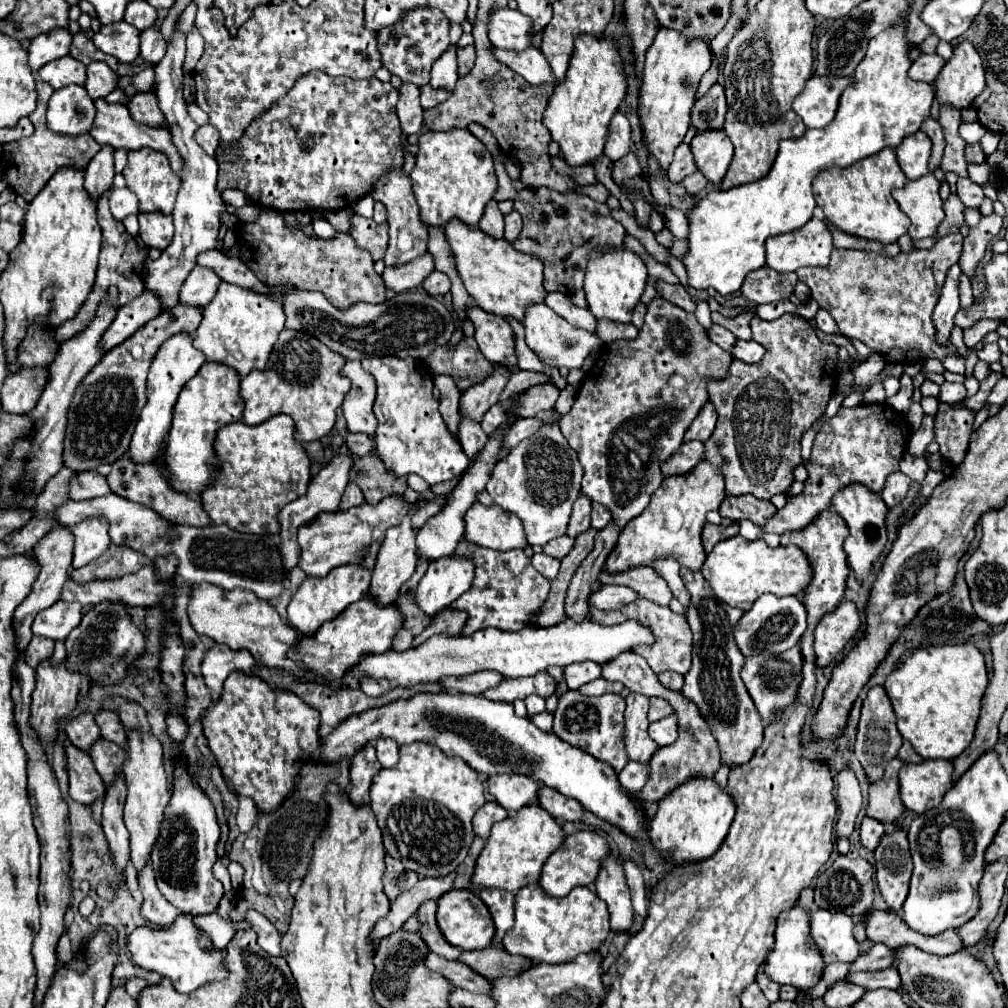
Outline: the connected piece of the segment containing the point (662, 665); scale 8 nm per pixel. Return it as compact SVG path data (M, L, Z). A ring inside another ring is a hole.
M640 597L640 599L636 599L636 603L630 603L628 607L622 607L616 611L602 611L602 609L590 607L588 619L594 623L600 623L600 625L618 625L626 619L634 619L634 621L650 627L650 631L654 635L654 645L652 647L632 647L632 651L638 653L640 657L644 657L656 675L660 675L662 671L676 671L680 675L686 675L690 665L692 665L692 633L690 633L690 627L686 623L686 617L676 615L674 611L670 611L670 607L660 607L660 605Z

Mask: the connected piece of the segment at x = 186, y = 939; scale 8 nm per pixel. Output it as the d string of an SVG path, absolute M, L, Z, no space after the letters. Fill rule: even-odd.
M182 915L168 929L150 929L148 925L136 927L128 935L126 947L130 961L136 967L154 971L164 979L170 979L178 993L190 993L212 979L224 979L224 975L228 975L228 971L222 965L224 955L218 949L214 949L214 953L202 951L198 947L198 935L200 929L196 929L196 925L192 923L192 915Z

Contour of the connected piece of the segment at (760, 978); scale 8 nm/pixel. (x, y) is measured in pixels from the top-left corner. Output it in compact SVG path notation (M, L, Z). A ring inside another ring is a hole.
M760 969L760 971L758 971L758 975L756 975L756 983L758 983L758 987L762 989L762 993L766 995L766 999L768 999L770 1003L778 1001L780 985L778 985L778 983L774 983L774 981L770 981L770 979L768 979L768 975L766 975L762 969Z

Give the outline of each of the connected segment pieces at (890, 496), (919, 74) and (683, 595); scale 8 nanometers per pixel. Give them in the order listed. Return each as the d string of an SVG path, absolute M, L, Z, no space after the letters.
M894 471L892 475L888 475L888 479L880 491L880 497L884 499L884 503L888 507L894 507L904 499L908 485L910 485L910 479L906 475L902 475L900 471Z
M922 53L922 55L914 61L914 65L910 67L908 75L910 75L910 79L914 79L914 81L934 83L944 65L946 65L946 61L944 61L938 53L932 53L932 55L924 55L924 53Z
M672 558L658 559L652 564L652 569L654 569L660 577L666 579L666 583L668 583L670 591L674 593L674 597L680 599L682 605L688 605L690 599L688 599L688 593L686 593L684 583L682 583L682 579L680 579L680 575L678 575L678 569L680 569L678 561Z

